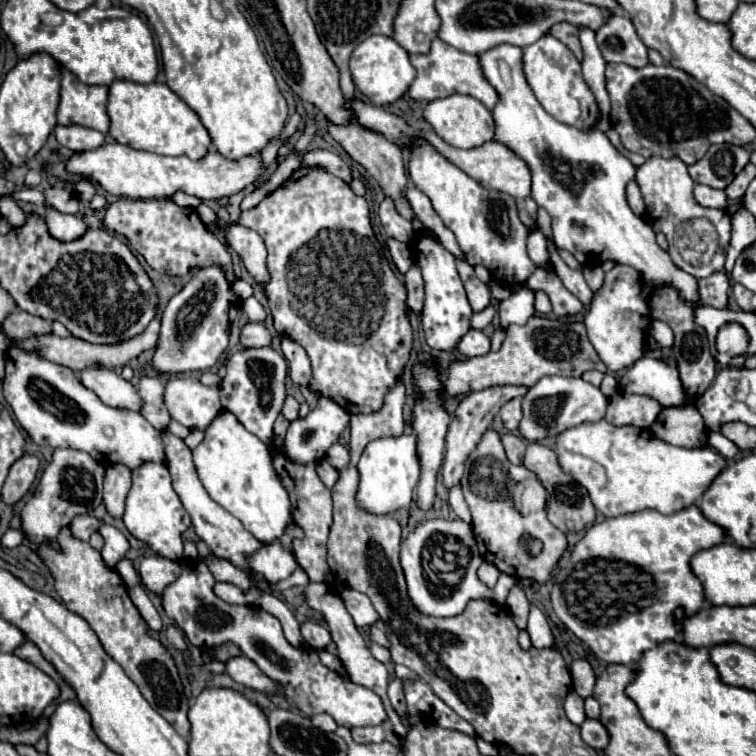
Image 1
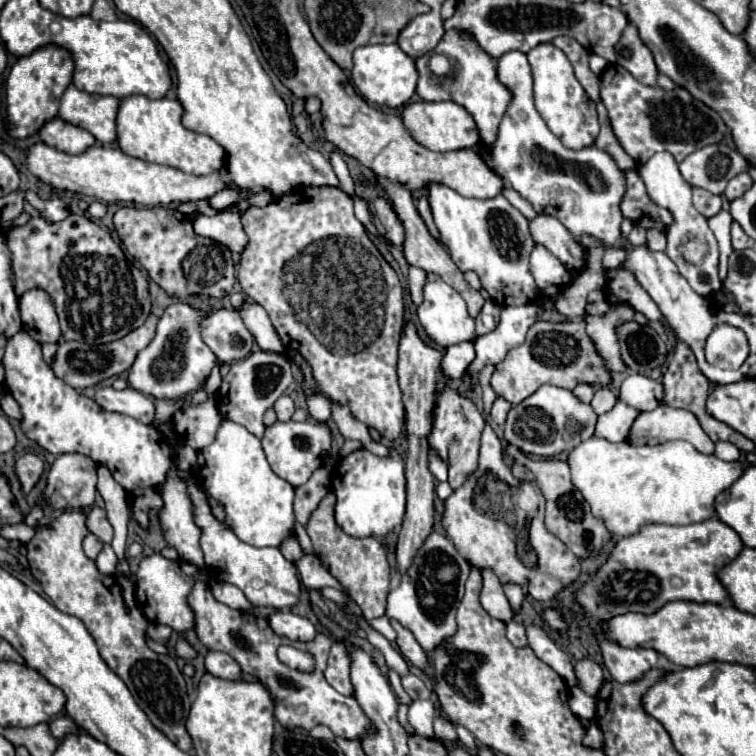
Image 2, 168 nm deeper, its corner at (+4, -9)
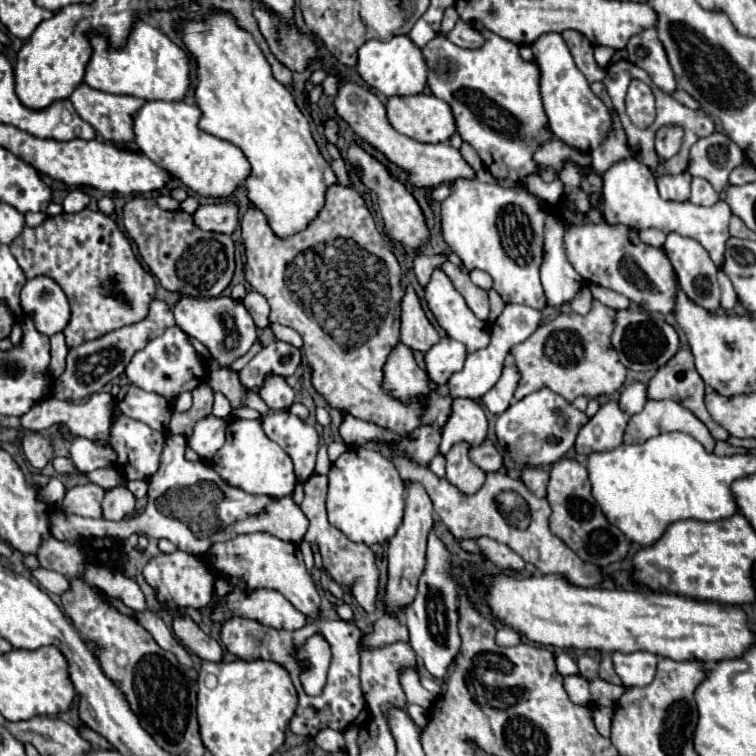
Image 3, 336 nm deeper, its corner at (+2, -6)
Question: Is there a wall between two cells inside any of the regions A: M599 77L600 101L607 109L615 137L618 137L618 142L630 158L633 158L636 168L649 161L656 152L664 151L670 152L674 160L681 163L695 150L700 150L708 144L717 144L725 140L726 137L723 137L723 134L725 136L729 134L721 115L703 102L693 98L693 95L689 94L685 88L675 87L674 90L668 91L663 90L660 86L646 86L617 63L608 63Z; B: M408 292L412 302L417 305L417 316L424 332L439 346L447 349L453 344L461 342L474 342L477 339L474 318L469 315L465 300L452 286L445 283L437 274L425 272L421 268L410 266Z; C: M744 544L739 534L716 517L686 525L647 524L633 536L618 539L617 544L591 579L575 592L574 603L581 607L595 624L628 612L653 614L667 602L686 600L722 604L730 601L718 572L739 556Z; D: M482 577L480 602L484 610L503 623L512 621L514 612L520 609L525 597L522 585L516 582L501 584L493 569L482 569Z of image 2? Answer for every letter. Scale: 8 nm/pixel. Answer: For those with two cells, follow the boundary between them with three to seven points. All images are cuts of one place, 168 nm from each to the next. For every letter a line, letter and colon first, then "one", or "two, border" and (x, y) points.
A: one
B: two, border (428, 273), (423, 287), (422, 300), (417, 305)
C: one
D: two, border (502, 584), (502, 592), (514, 611)

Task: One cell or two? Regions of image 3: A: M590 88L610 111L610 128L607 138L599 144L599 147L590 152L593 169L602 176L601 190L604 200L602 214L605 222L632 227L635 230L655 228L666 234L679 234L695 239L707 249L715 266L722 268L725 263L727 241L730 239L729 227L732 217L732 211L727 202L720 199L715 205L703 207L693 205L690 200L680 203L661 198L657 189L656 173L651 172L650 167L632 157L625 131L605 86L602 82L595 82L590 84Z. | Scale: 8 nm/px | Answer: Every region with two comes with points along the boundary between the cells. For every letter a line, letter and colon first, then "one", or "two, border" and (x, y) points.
A: two, border (631, 156), (615, 162), (600, 174)

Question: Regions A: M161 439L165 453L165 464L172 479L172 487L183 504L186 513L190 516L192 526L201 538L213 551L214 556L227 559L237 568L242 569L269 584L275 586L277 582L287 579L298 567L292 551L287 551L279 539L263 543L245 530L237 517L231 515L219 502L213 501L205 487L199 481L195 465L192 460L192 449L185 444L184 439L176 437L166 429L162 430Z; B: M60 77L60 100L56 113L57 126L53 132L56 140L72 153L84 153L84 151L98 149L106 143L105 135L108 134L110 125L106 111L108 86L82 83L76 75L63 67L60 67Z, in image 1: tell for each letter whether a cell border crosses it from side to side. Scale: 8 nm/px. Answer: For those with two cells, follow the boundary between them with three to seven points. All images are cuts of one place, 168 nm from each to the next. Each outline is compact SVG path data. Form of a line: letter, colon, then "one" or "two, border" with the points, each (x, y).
A: two, border (261, 546), (245, 558), (245, 565), (254, 575)
B: two, border (57, 124), (80, 124), (89, 128), (95, 128), (105, 134)

